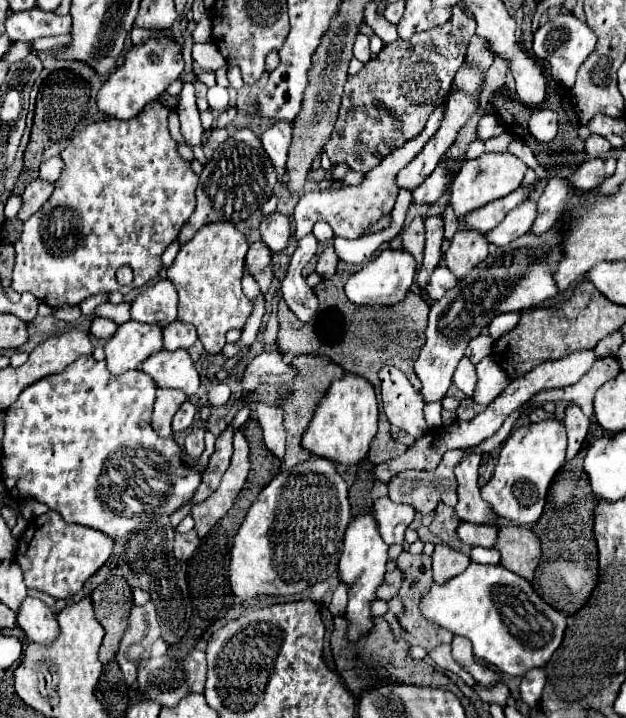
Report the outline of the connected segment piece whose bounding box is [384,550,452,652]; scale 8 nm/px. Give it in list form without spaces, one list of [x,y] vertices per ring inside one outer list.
[[[402,552],[396,560],[396,568],[402,570],[404,574],[404,580],[402,580],[402,586],[398,590],[398,594],[388,600],[388,612],[384,614],[386,622],[390,624],[392,632],[400,638],[404,638],[410,646],[422,646],[426,652],[442,646],[442,644],[448,644],[452,640],[452,634],[440,626],[430,626],[422,614],[418,612],[418,600],[426,594],[426,590],[430,590],[430,584],[432,584],[432,566],[430,566],[430,556],[426,554],[410,554],[410,552]]]

